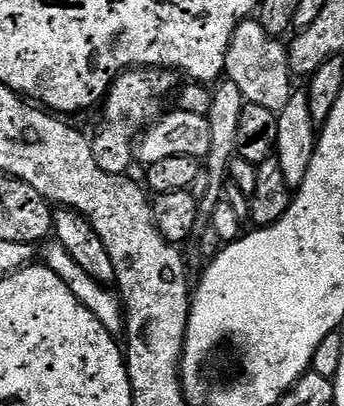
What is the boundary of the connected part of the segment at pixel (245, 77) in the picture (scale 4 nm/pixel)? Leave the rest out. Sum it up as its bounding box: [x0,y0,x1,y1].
[226,20,293,112]

